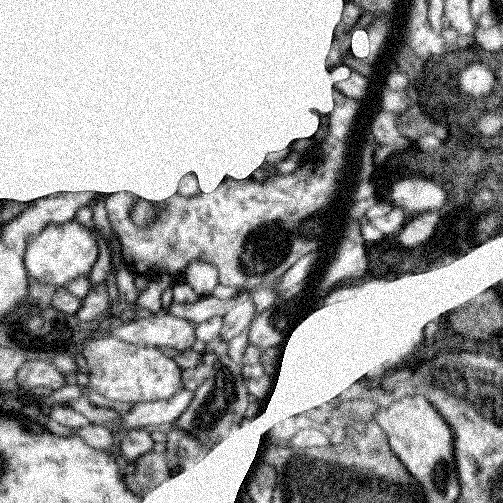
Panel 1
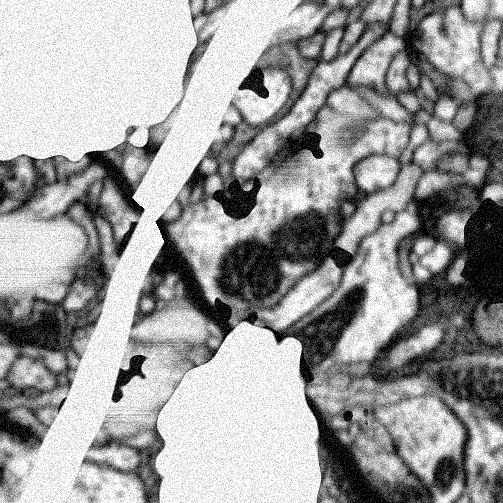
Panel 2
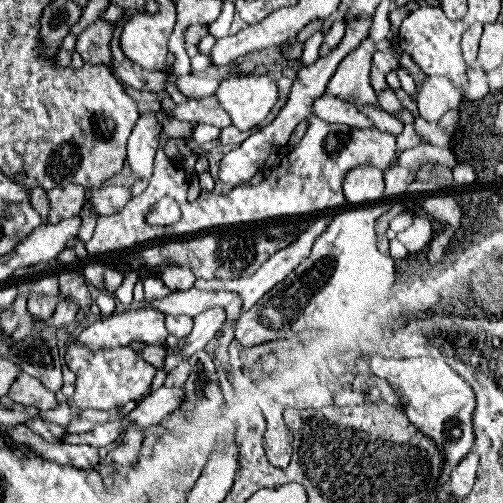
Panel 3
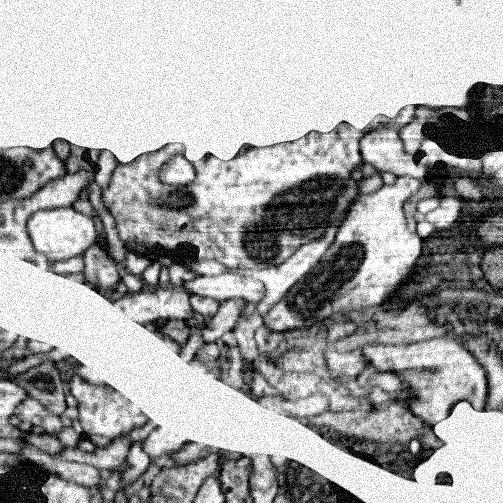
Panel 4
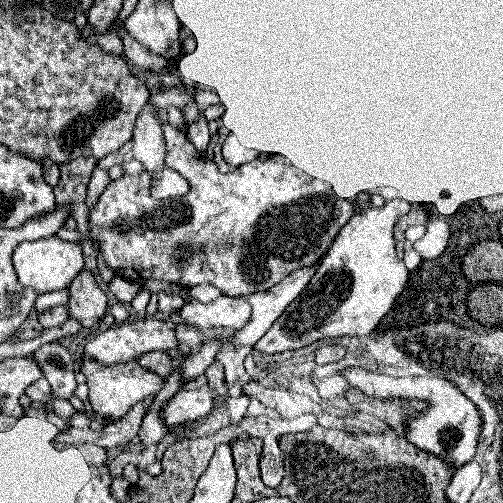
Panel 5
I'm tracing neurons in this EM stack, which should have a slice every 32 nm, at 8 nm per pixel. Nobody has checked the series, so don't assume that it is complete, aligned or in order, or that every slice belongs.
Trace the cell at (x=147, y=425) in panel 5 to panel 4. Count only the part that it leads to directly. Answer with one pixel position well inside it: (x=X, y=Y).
(x=138, y=461)

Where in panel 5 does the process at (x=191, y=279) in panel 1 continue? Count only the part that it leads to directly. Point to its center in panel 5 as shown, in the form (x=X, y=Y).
(x=206, y=294)

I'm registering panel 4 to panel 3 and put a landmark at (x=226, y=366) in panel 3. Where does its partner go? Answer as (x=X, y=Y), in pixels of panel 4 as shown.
(x=252, y=351)

